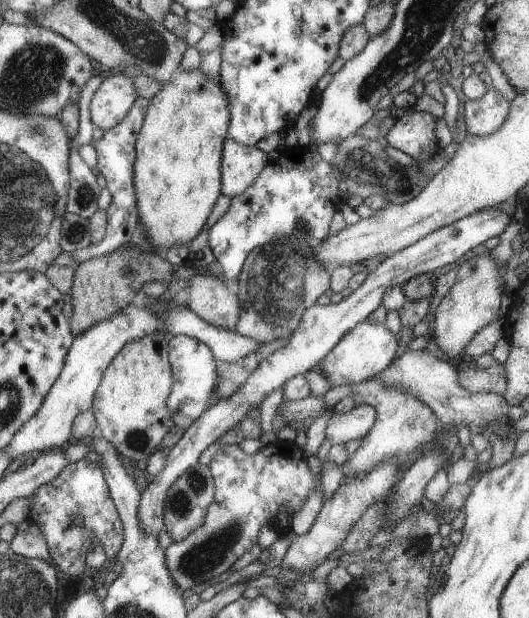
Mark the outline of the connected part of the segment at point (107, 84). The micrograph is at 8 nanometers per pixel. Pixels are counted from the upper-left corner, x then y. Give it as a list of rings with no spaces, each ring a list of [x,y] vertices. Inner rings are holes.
[[[120,71],[112,72],[98,85],[88,103],[90,123],[94,128],[102,130],[114,127],[122,121],[134,99],[136,91],[132,78],[125,77]]]

